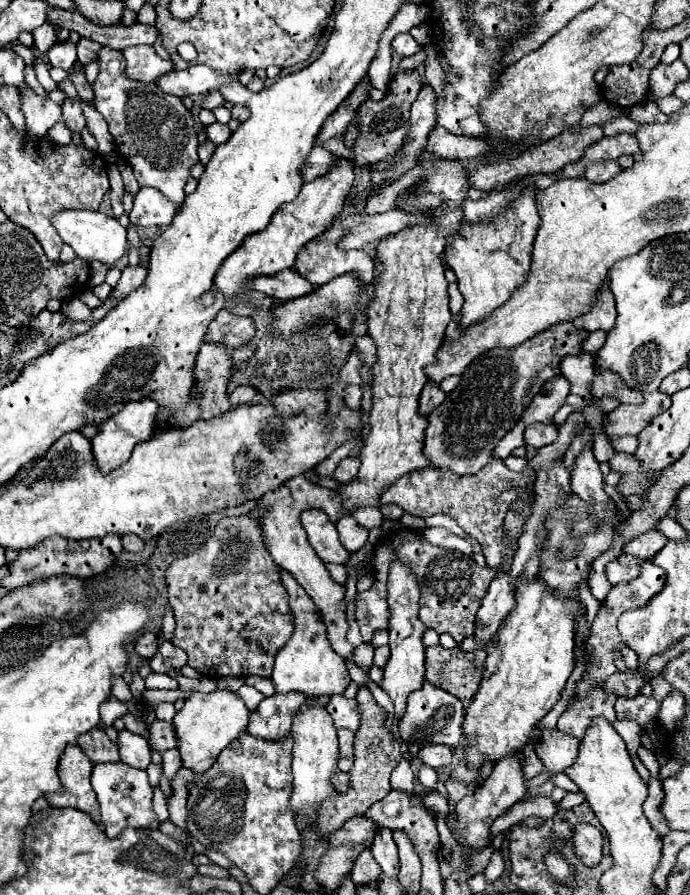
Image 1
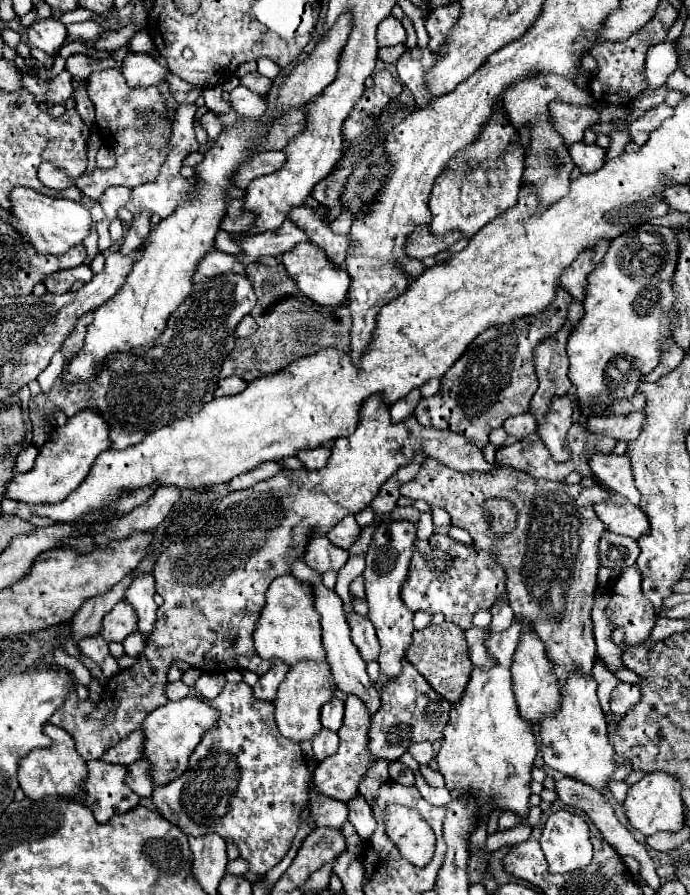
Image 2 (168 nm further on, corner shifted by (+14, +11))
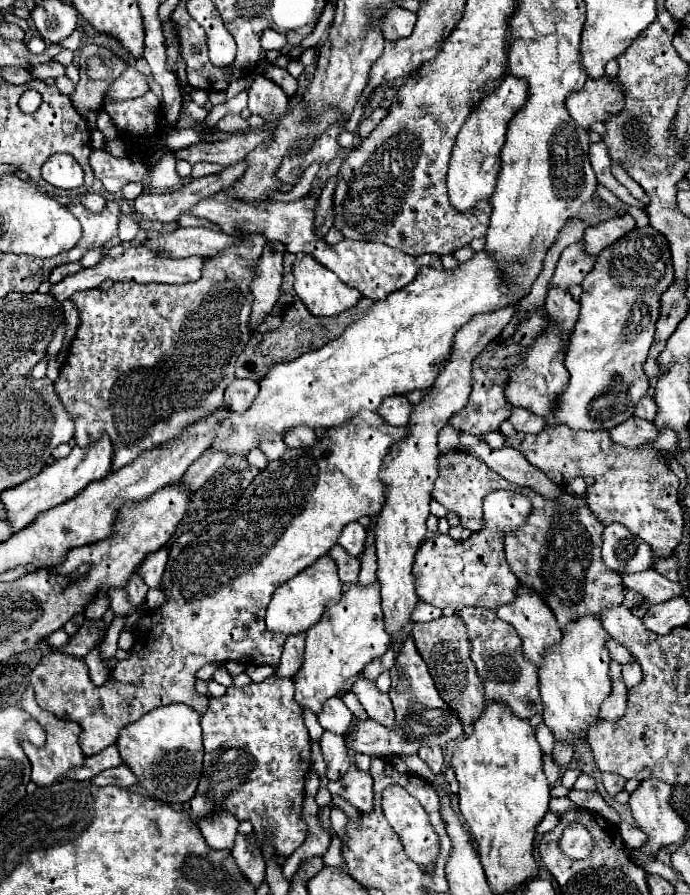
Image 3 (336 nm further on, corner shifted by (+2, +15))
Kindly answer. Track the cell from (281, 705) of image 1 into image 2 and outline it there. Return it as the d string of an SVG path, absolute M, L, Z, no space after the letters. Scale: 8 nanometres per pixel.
M273 661L271 669L269 669L265 675L261 675L259 681L255 683L255 687L253 687L255 695L257 695L259 699L273 701L273 697L275 697L275 693L277 693L277 689L279 689L281 681L285 679L287 671L289 671L289 667L287 667L283 661Z

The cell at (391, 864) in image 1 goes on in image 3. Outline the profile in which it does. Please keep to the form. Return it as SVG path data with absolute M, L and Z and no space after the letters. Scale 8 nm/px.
M357 767L349 769L339 781L331 781L327 789L331 791L331 795L341 795L363 815L369 815L373 811L373 779L369 773L363 773Z

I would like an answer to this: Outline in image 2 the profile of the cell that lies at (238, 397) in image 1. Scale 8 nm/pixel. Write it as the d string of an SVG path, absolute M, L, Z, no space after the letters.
M225 377L219 381L219 387L215 391L215 397L225 397L225 395L237 395L245 389L245 381L239 377Z

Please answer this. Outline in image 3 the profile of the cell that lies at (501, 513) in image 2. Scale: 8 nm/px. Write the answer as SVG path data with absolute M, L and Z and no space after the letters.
M493 491L483 499L483 513L483 529L469 539L455 541L449 535L435 533L419 547L413 575L417 595L423 603L439 609L453 607L455 611L461 611L463 607L497 609L499 605L515 601L519 579L507 565L503 537L505 533L517 531L519 525L525 525L531 513L531 501L517 491Z

